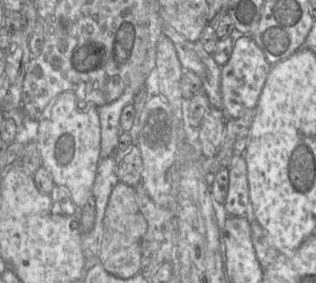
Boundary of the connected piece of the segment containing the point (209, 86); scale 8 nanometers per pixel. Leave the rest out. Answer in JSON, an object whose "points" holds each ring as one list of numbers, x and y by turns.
{"points":[[163,24,162,33,173,42,184,71,196,73,202,80,202,89,208,96,211,107,222,109,221,67,201,44,192,42,172,26]]}

